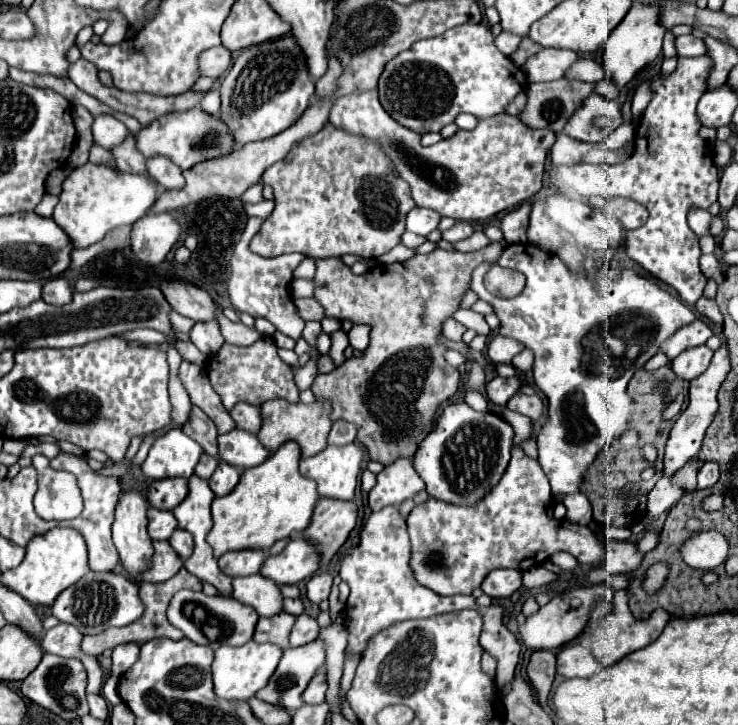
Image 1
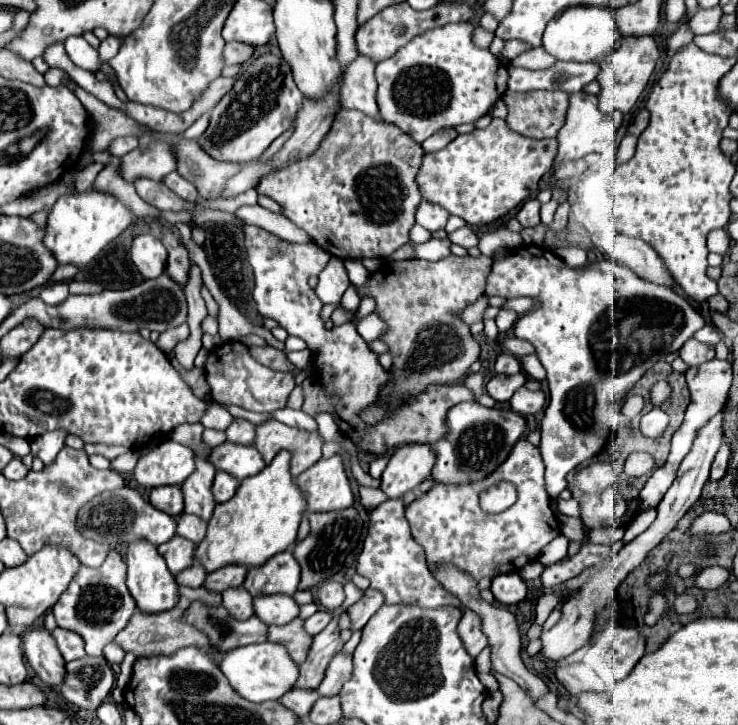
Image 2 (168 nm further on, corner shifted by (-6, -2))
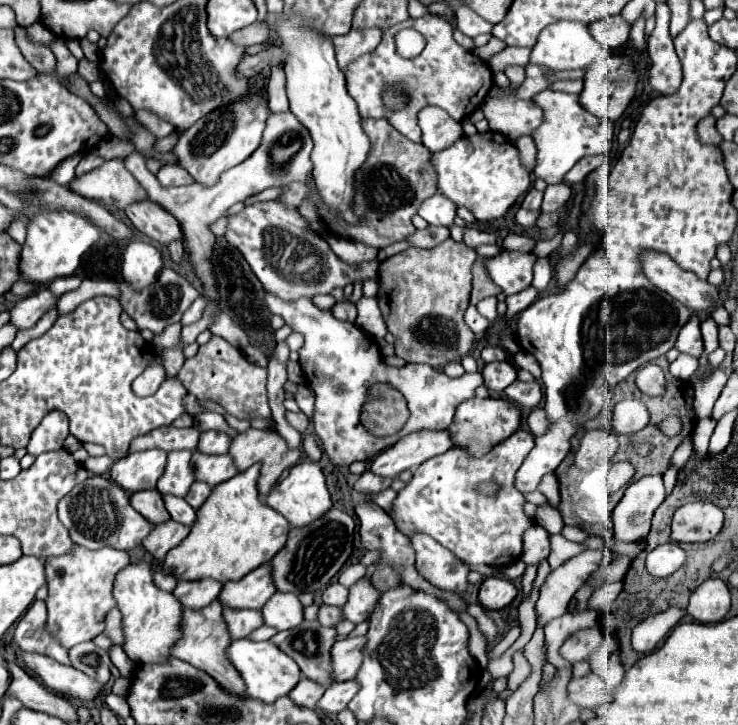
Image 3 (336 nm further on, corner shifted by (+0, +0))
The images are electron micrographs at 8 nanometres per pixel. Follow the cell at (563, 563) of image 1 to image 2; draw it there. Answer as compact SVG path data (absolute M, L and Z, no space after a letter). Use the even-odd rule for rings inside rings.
M559 535L559 539L553 539L551 543L547 543L547 547L543 547L543 551L539 551L539 563L541 565L551 565L557 563L561 559L567 557L567 537Z

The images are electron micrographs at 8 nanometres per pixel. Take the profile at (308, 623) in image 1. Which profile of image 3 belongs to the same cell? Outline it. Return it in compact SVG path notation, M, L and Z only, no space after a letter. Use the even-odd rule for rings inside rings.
M321 605L319 615L317 615L317 621L319 621L323 627L333 627L333 625L339 621L339 615L341 615L341 609L339 609L339 607Z

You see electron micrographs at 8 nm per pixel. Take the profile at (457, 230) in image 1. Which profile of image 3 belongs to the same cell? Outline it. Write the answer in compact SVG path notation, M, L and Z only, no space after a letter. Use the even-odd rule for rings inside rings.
M465 227L463 241L465 241L467 247L477 247L481 243L495 243L495 235L493 233L485 233L485 231L477 231L475 227Z

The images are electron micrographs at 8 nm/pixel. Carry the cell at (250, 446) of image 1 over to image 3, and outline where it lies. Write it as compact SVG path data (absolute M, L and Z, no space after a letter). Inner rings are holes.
M193 453L193 465L197 465L197 479L209 485L219 485L239 473L233 457L227 455L209 455L209 453Z

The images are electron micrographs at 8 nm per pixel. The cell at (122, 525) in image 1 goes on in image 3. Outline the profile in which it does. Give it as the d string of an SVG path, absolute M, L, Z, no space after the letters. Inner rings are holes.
M135 559L117 573L113 595L119 611L123 613L123 633L125 633L123 651L129 655L129 659L145 661L145 663L165 661L169 657L169 649L173 641L181 637L177 625L181 623L183 607L177 601L177 597L155 585L151 565L145 559Z

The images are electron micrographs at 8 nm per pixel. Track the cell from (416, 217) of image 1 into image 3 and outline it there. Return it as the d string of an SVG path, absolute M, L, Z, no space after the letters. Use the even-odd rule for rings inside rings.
M435 193L435 195L431 195L429 199L425 199L417 207L417 215L423 217L429 225L451 227L453 219L455 219L455 209L457 207L447 197L441 197L439 193Z

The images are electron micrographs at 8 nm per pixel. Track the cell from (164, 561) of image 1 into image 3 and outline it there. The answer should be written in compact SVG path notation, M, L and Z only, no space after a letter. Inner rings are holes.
M177 521L159 523L159 525L155 525L153 533L143 541L143 547L147 549L147 553L151 557L155 557L157 561L163 563L167 551L177 547L187 535L189 535L189 527L177 525Z

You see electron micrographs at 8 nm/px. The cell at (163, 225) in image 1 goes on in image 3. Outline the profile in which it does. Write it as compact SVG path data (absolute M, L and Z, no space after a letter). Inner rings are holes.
M131 241L123 255L123 277L135 289L151 285L163 267L161 251L149 241Z

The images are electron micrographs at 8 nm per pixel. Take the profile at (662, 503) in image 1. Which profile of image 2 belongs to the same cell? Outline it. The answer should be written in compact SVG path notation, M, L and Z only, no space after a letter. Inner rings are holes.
M655 509L641 513L641 515L627 527L627 531L625 531L625 535L623 535L623 545L631 543L639 533L643 533L643 531L655 521L655 517L657 517L657 511L655 511Z

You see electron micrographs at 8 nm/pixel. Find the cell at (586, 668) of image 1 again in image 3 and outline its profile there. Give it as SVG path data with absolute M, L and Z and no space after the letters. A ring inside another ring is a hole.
M587 673L583 677L571 679L567 685L567 693L575 705L587 709L595 709L597 705L611 701L611 693L595 673Z

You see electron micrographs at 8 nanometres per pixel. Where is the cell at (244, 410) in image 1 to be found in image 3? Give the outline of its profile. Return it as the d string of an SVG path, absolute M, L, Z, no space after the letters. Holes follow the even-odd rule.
M205 431L201 435L201 445L197 447L197 451L203 451L203 453L229 453L231 441L233 439L223 431Z

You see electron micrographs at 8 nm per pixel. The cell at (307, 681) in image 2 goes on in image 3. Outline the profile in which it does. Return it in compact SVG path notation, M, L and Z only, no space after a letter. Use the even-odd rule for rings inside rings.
M359 579L351 587L347 603L341 607L343 621L351 621L355 625L361 621L367 621L369 613L373 611L373 605L379 601L379 597L381 597L381 593L377 593L377 589L373 589L369 585L369 579Z

